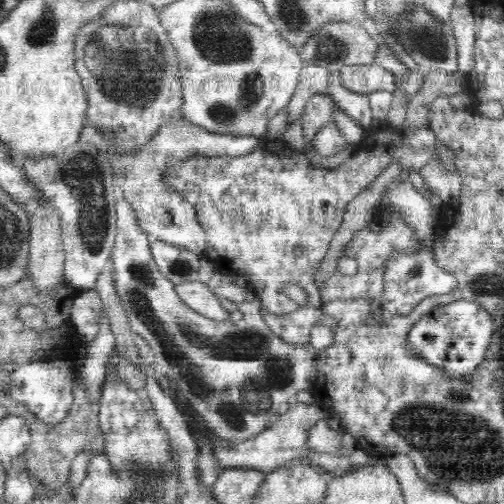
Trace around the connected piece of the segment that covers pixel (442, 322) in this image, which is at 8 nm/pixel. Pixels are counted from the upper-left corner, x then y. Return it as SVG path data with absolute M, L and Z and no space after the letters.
M460 299L434 308L432 315L423 316L415 322L406 338L406 345L416 357L442 369L442 372L448 374L450 378L458 379L471 375L484 362L492 334L494 334L492 315L474 300Z

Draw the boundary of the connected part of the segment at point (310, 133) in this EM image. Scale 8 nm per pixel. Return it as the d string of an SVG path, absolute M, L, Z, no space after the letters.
M326 93L313 94L304 107L300 118L305 137L305 143L309 146L318 130L327 122L333 120L336 105L332 98L328 98Z

